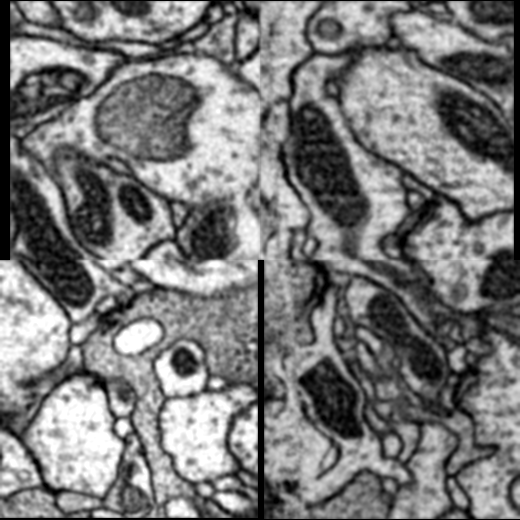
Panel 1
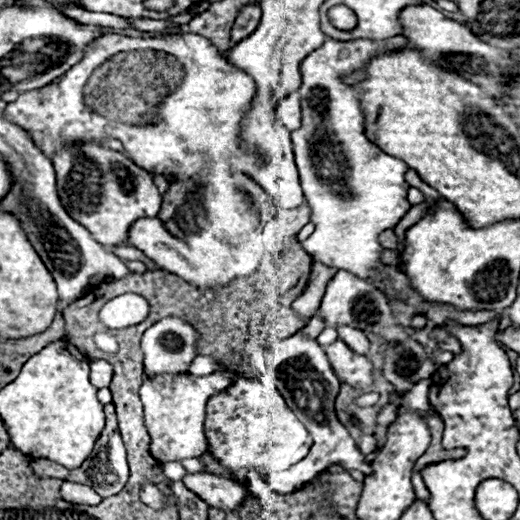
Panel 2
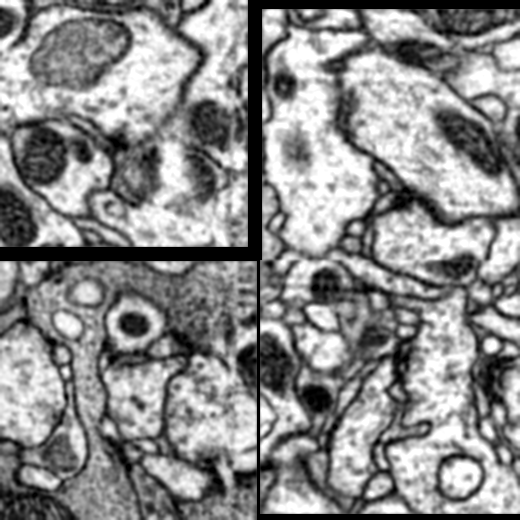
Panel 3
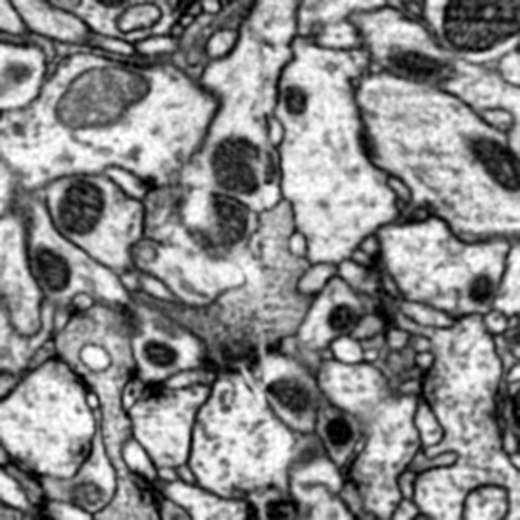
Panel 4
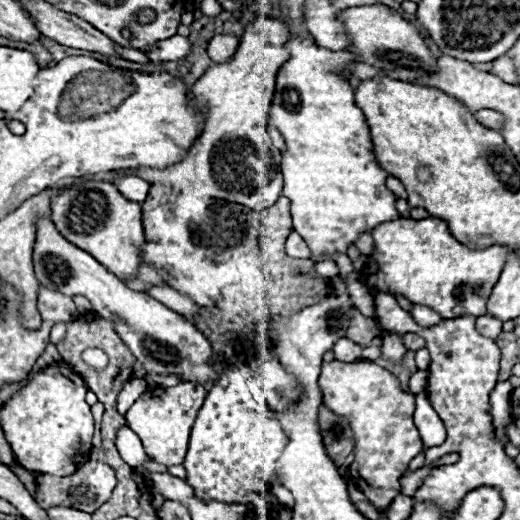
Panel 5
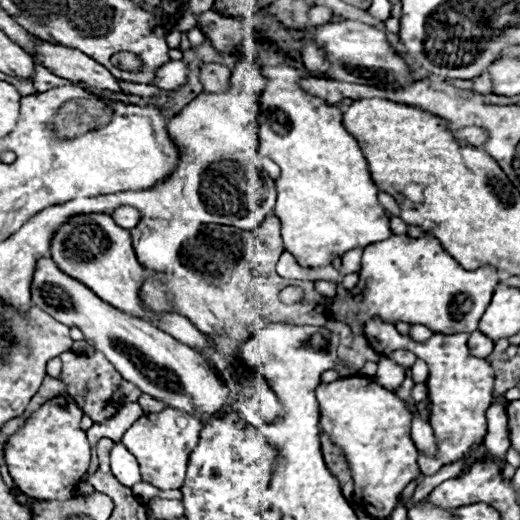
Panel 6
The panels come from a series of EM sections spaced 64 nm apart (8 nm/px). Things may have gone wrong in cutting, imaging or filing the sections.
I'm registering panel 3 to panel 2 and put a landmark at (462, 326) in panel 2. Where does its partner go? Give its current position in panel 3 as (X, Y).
(427, 303)

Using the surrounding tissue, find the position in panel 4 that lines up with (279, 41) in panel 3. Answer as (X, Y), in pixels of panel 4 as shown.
(291, 60)

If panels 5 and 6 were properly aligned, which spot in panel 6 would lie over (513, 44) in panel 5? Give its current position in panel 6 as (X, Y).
(501, 59)

